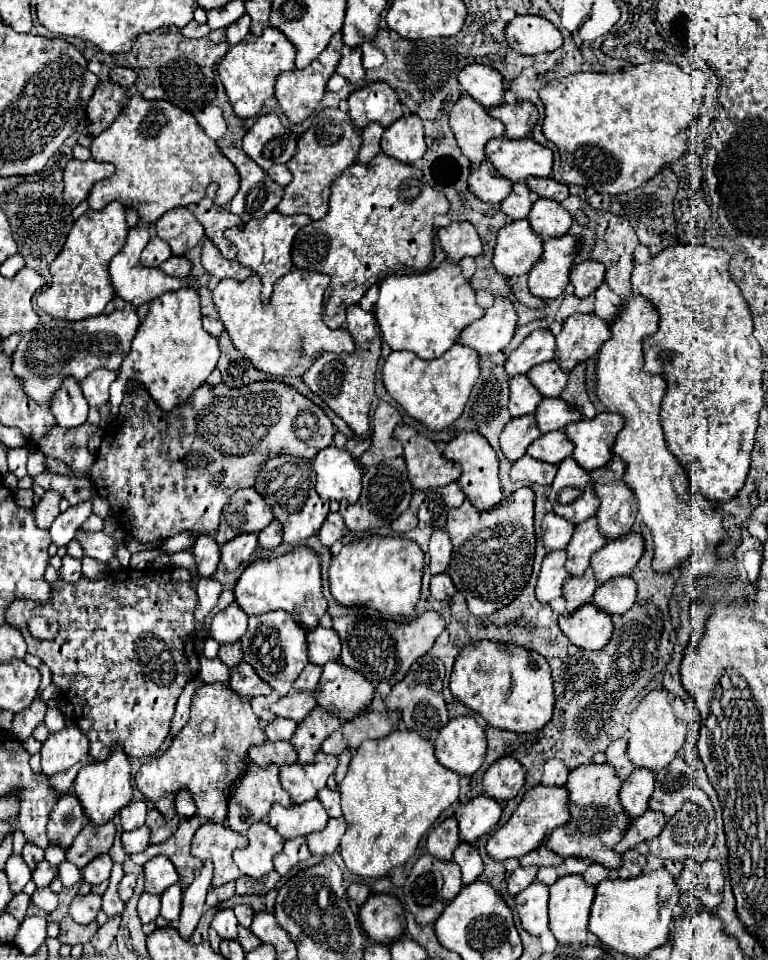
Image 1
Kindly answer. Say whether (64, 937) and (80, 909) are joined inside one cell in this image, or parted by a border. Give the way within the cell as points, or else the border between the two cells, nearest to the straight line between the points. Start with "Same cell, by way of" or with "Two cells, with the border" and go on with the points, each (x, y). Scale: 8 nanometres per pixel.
Two cells, with the border (68, 914), (77, 923), (83, 925), (86, 925), (87, 923), (91, 923), (91, 921), (96, 920)

